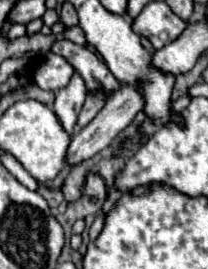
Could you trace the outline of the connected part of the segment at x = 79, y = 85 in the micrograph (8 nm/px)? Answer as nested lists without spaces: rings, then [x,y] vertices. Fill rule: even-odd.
[[[76,72],[72,74],[68,86],[64,86],[62,90],[56,92],[56,100],[54,100],[54,112],[58,114],[62,126],[66,126],[66,132],[72,134],[78,114],[82,110],[82,104],[86,100],[86,84],[82,80],[82,76]]]

